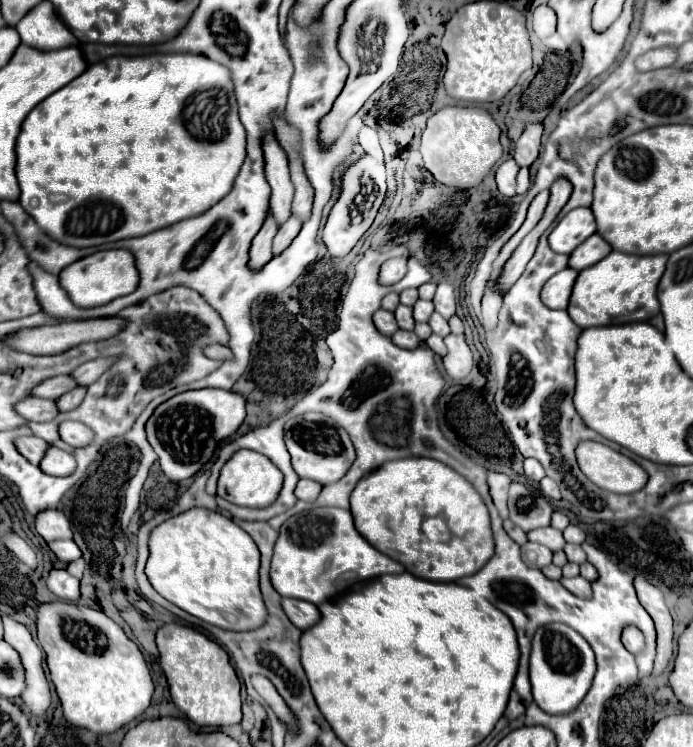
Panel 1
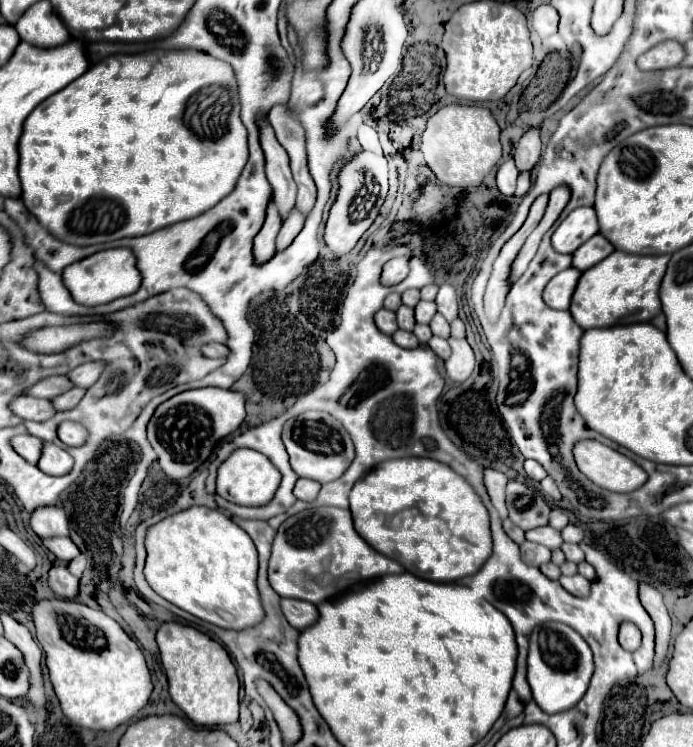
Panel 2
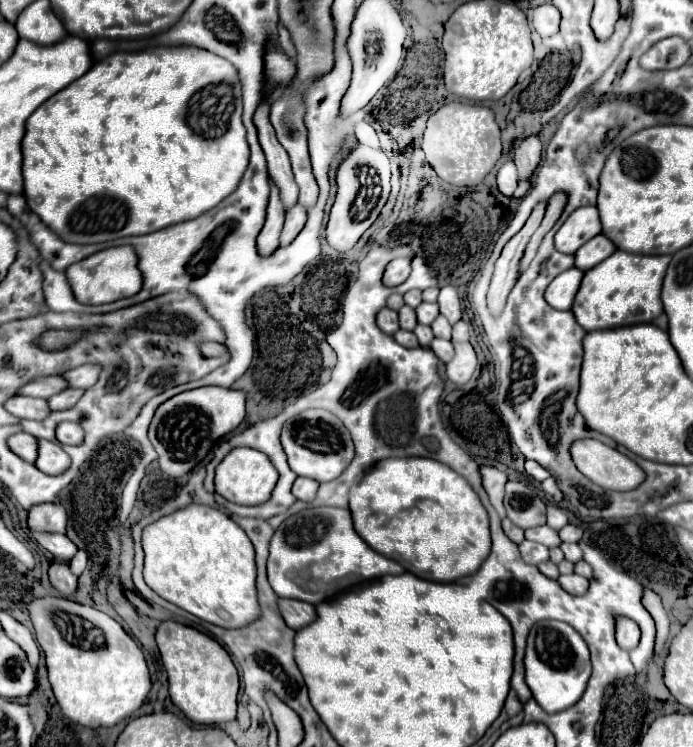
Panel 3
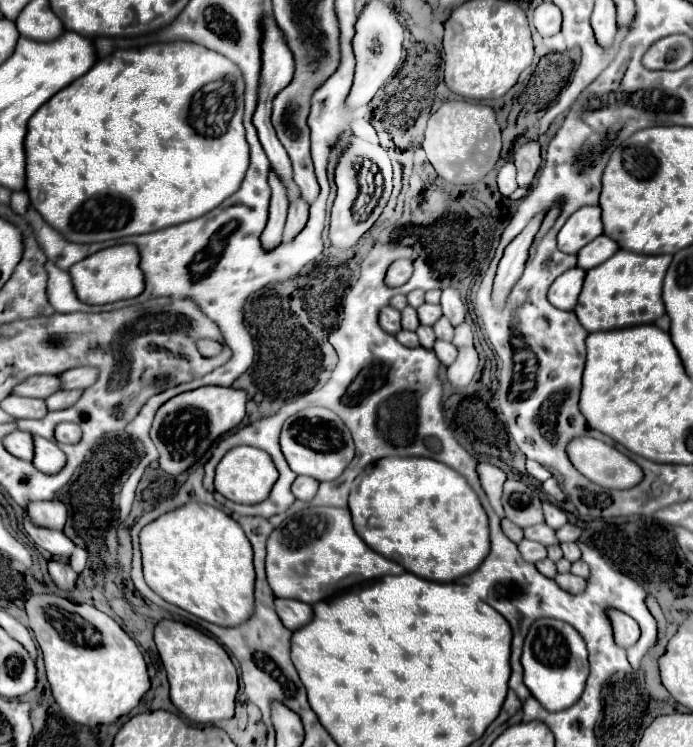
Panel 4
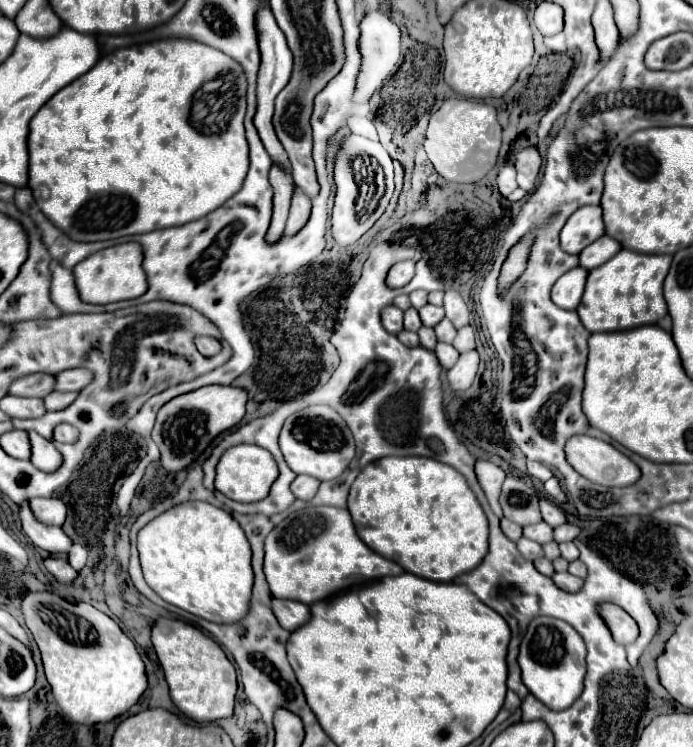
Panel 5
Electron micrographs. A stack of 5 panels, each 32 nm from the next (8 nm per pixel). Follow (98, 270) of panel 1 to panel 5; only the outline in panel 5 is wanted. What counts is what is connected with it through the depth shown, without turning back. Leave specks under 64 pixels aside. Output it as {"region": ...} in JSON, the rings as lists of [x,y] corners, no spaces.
{"region":[[[126,242],[126,244],[116,244],[110,248],[104,248],[86,260],[78,262],[72,268],[74,280],[78,294],[84,302],[88,304],[110,304],[110,302],[120,302],[120,300],[132,300],[138,298],[146,292],[148,282],[142,270],[142,252],[140,244],[136,242]]]}

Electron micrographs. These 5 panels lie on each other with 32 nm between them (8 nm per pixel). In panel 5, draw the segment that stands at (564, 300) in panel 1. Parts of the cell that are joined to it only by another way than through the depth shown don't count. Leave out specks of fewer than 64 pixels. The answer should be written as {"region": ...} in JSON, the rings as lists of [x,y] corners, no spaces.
{"region":[[[572,268],[566,274],[562,274],[556,284],[552,286],[550,298],[558,308],[564,310],[574,310],[580,304],[580,296],[584,292],[584,282],[586,282],[588,270],[584,268]]]}

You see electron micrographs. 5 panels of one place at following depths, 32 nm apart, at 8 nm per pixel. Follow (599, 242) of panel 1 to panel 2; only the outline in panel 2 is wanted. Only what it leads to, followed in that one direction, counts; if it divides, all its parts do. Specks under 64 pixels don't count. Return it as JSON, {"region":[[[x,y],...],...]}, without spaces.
{"region":[[[596,234],[590,240],[586,240],[574,254],[572,254],[572,266],[576,270],[586,270],[592,268],[594,264],[598,264],[600,260],[604,260],[610,252],[612,252],[612,244],[608,244],[608,240],[604,240],[604,236]]]}

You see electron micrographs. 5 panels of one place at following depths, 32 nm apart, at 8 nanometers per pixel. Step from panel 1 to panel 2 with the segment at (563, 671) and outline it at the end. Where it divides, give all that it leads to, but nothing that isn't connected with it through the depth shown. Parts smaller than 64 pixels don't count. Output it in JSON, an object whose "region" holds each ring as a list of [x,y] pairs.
{"region":[[[546,622],[534,628],[528,650],[528,682],[534,702],[548,714],[560,714],[574,708],[590,686],[594,658],[590,646],[580,634],[562,622]]]}

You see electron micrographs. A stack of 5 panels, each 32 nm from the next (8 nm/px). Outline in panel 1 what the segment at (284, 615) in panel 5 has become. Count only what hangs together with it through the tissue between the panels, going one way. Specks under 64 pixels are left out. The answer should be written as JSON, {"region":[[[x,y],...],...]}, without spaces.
{"region":[[[282,598],[282,608],[284,608],[286,616],[292,620],[292,624],[294,624],[296,628],[300,628],[302,632],[308,630],[310,626],[314,626],[316,620],[320,620],[318,606],[306,602],[306,600]]]}

